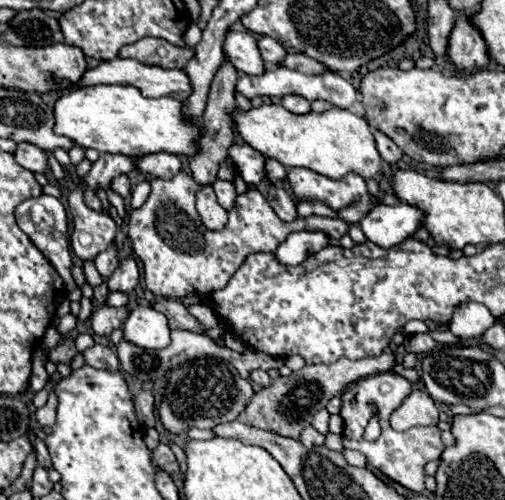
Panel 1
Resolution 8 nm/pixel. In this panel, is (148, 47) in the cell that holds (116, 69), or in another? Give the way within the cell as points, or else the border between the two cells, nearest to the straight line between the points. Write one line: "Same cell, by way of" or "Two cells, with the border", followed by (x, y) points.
Two cells, with the border (118, 57), (124, 59), (128, 58), (137, 60), (137, 62), (140, 62), (141, 64), (146, 64), (147, 66), (156, 66), (164, 69), (185, 69)

